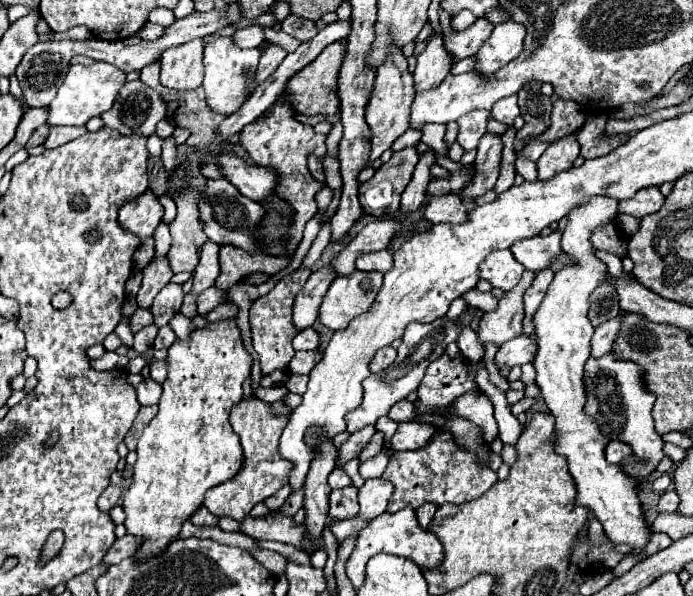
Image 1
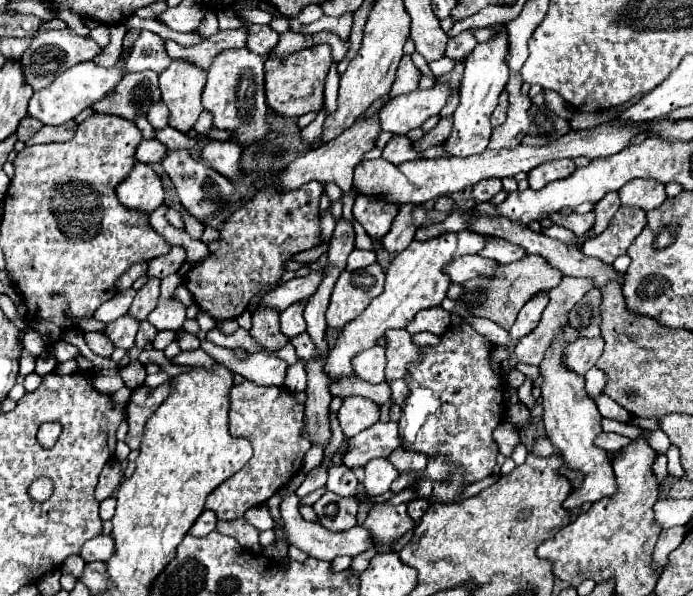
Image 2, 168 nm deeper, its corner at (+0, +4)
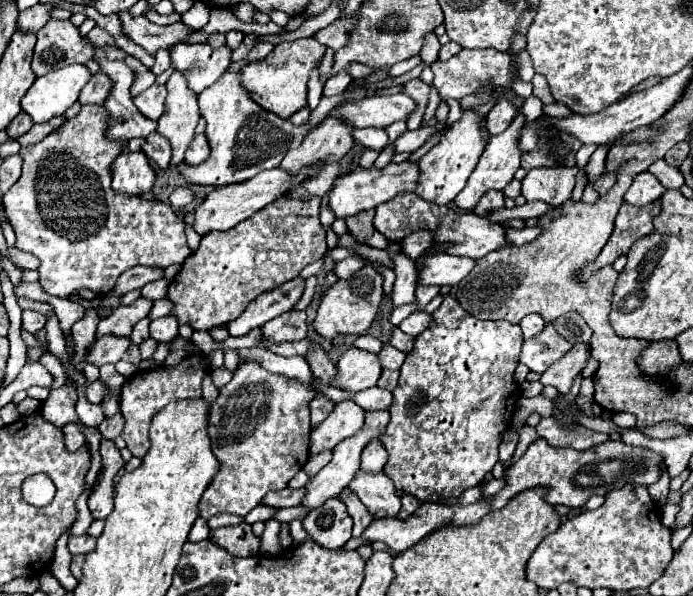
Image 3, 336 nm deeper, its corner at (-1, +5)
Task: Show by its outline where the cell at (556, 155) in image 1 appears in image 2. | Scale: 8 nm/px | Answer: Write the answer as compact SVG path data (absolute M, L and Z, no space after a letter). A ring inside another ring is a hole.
M554 159L554 161L548 161L548 163L534 167L528 173L528 183L530 183L530 189L538 191L552 181L570 177L570 173L574 173L574 171L576 171L576 165L572 159Z

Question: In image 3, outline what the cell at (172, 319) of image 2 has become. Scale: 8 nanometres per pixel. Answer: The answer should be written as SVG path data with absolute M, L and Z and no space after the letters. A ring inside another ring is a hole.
M161 316L157 320L151 322L151 338L159 340L159 342L169 342L173 338L177 338L177 328L179 328L179 320L175 316Z

